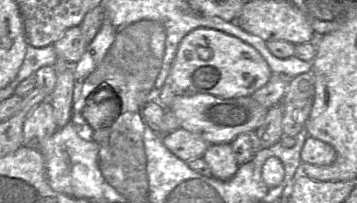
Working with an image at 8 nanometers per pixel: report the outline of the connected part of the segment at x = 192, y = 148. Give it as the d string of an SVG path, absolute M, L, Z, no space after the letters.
M182 128L166 133L161 138L169 151L185 162L203 157L210 145L200 136Z

